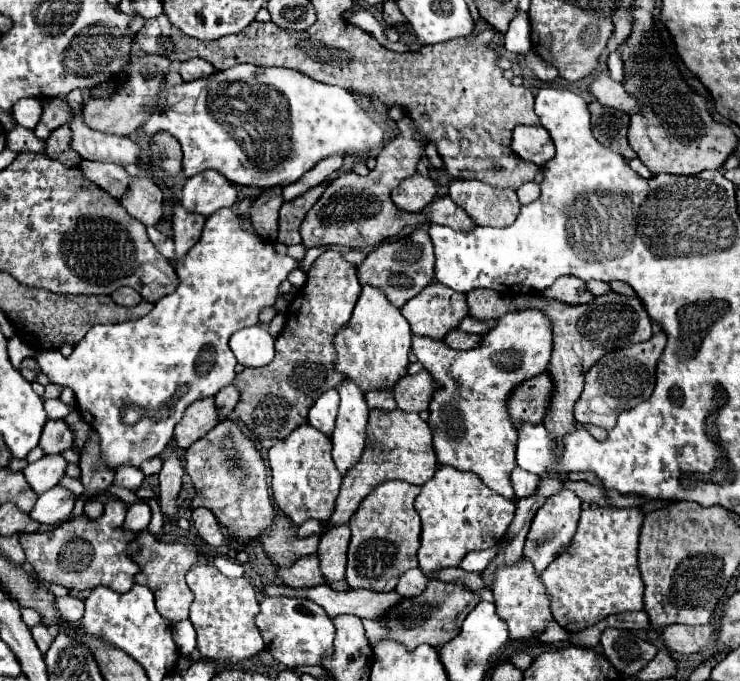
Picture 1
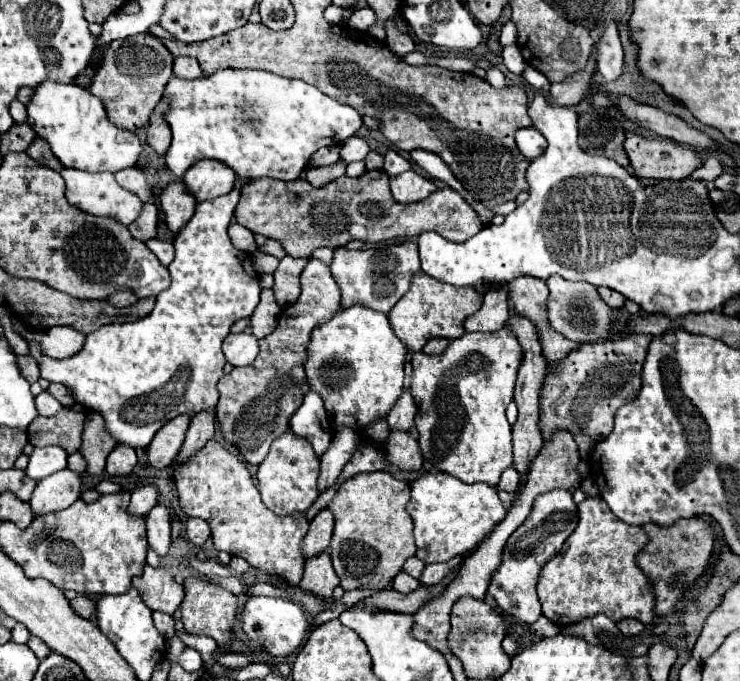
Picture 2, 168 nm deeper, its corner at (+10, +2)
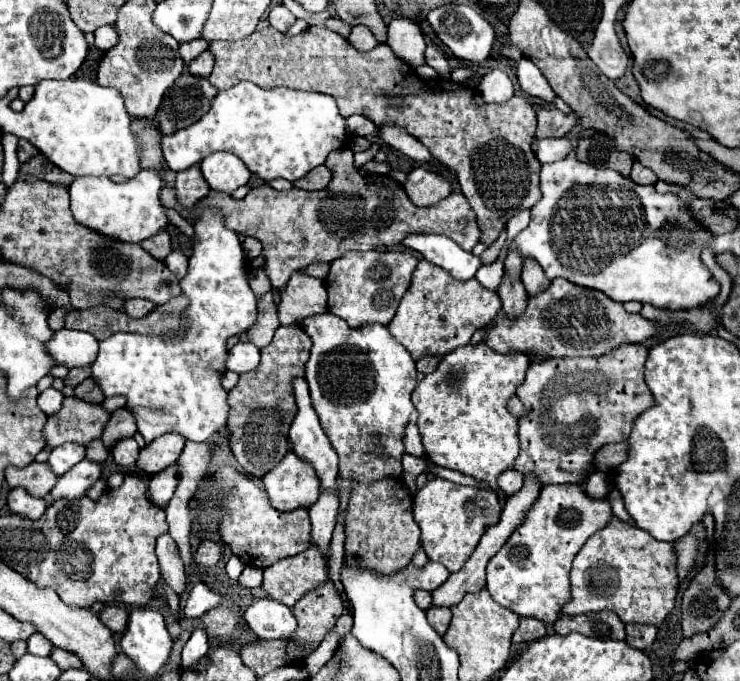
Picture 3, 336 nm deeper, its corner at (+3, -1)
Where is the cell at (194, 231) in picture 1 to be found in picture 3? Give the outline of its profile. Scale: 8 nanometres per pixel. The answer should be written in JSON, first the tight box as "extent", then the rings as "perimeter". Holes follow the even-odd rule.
{"extent":[174,164,210,210],"perimeter":[[[198,164],[192,166],[192,168],[188,168],[188,170],[178,172],[174,188],[176,188],[178,204],[184,210],[192,210],[210,192],[210,186],[206,184],[204,176],[200,174],[200,166]]]}

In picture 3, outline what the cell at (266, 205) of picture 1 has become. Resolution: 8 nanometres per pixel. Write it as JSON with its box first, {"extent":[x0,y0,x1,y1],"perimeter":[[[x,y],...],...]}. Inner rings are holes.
{"extent":[160,148,480,290],"perimeter":[[[350,148],[331,152],[326,166],[334,172],[334,178],[328,188],[318,192],[306,192],[298,188],[278,192],[264,182],[252,188],[240,202],[234,202],[228,194],[210,192],[190,214],[180,210],[174,188],[170,186],[162,188],[160,200],[164,206],[178,210],[190,222],[198,218],[204,206],[220,206],[230,230],[244,236],[254,236],[262,242],[262,254],[266,258],[264,270],[270,276],[272,286],[278,290],[288,282],[296,268],[306,268],[314,262],[332,262],[346,250],[374,250],[376,246],[394,246],[410,234],[442,234],[452,238],[466,252],[470,252],[480,242],[480,228],[464,194],[452,192],[434,206],[418,208],[408,200],[404,188],[392,178],[380,176],[378,186],[362,178],[352,163],[354,152]]]}

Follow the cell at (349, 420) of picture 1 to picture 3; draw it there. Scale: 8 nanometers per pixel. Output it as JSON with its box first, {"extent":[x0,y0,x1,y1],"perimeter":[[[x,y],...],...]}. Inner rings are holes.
{"extent":[308,478,340,556],"perimeter":[[[336,478],[336,486],[332,490],[322,490],[318,502],[308,510],[312,520],[312,542],[320,546],[324,556],[328,556],[328,546],[332,530],[336,526],[338,506],[340,506],[340,478]]]}

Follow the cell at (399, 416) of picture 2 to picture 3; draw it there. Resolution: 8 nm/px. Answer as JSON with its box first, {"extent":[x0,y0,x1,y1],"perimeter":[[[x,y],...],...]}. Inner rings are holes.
{"extent":[404,422,424,456],"perimeter":[[[408,422],[406,430],[404,430],[404,448],[408,454],[412,456],[422,456],[424,454],[424,446],[422,446],[422,440],[420,440],[420,432],[418,432],[418,426],[416,422]]]}

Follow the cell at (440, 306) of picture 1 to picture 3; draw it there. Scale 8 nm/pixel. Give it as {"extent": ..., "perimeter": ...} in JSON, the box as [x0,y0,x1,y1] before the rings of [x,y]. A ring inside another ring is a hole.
{"extent":[388,260,502,360],"perimeter":[[[422,260],[412,276],[410,290],[404,294],[396,316],[388,324],[390,334],[412,354],[414,360],[428,354],[448,354],[470,342],[472,334],[496,318],[502,308],[498,292],[486,290],[478,280],[452,280],[442,268]]]}

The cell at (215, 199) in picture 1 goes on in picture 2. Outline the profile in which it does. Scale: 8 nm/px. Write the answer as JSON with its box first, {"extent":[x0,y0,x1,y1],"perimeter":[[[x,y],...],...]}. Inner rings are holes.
{"extent":[183,159,237,201],"perimeter":[[[201,159],[187,169],[183,181],[197,201],[207,201],[227,195],[233,189],[237,175],[231,167],[217,159]]]}

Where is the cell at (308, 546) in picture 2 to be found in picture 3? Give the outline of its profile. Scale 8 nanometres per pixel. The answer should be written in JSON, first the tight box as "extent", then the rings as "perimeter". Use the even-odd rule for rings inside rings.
{"extent":[262,544,328,608],"perimeter":[[[312,544],[302,554],[284,558],[268,566],[264,570],[262,590],[270,598],[292,608],[308,590],[324,584],[326,580],[328,580],[326,558],[320,552],[320,548]]]}

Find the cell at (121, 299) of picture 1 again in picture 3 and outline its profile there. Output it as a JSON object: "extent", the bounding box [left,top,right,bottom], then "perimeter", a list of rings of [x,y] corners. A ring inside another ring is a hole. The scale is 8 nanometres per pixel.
{"extent":[124,298,156,318],"perimeter":[[[130,298],[130,300],[124,302],[124,312],[126,312],[128,316],[132,316],[132,318],[142,318],[142,316],[146,316],[152,308],[156,308],[156,304],[150,302],[150,300],[144,300],[144,298]]]}

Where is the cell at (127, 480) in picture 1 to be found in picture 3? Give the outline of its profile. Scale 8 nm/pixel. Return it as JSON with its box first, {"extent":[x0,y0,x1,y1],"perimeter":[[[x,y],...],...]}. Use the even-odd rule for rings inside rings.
{"extent":[112,438,140,466],"perimeter":[[[124,438],[120,440],[114,448],[112,448],[112,456],[114,456],[114,462],[118,466],[136,466],[136,458],[140,454],[140,446],[136,444],[134,438]]]}

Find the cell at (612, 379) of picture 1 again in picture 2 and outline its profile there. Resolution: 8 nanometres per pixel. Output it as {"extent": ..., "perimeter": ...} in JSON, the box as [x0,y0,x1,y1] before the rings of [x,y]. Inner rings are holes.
{"extent":[539,335,651,441],"perimeter":[[[625,335],[613,341],[579,345],[555,369],[547,371],[539,393],[539,429],[543,439],[555,431],[583,433],[595,441],[603,441],[613,431],[615,411],[633,401],[641,389],[641,369],[647,357],[651,335]]]}

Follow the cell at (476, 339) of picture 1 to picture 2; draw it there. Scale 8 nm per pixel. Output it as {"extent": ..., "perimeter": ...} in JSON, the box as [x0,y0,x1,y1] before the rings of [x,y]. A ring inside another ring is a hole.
{"extent":[423,339,449,355],"perimeter":[[[431,339],[431,341],[423,347],[423,353],[427,353],[427,355],[441,355],[447,345],[449,345],[447,339]]]}

